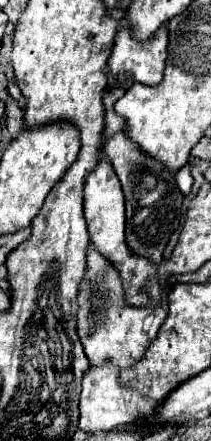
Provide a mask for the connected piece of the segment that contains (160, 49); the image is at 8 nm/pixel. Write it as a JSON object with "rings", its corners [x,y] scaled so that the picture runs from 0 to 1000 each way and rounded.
{"rings":[[[763,59],[744,68],[744,86],[725,95],[649,95],[640,86],[611,86],[611,68],[564,68],[536,104],[536,122],[517,132],[517,200],[621,200],[640,186],[735,195],[773,181],[782,159],[782,132],[791,132],[791,63]]]}

